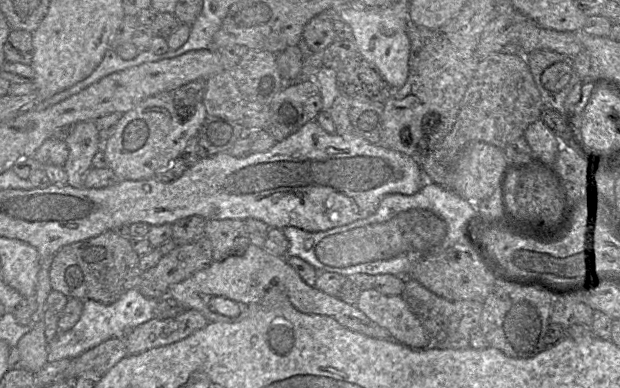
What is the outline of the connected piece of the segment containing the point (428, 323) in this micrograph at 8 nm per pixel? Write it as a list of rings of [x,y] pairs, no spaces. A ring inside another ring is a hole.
[[[406,279],[402,292],[412,312],[420,320],[429,338],[428,347],[463,349],[470,347],[470,331],[479,326],[483,303],[475,300],[451,301],[425,288],[413,279]]]

